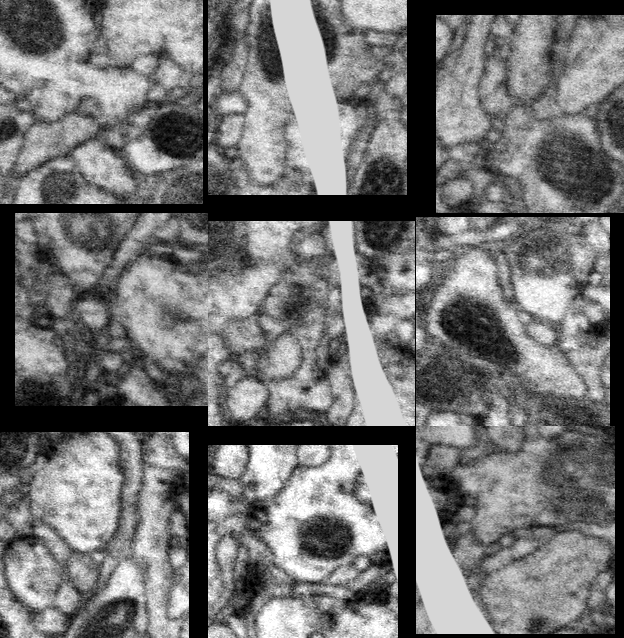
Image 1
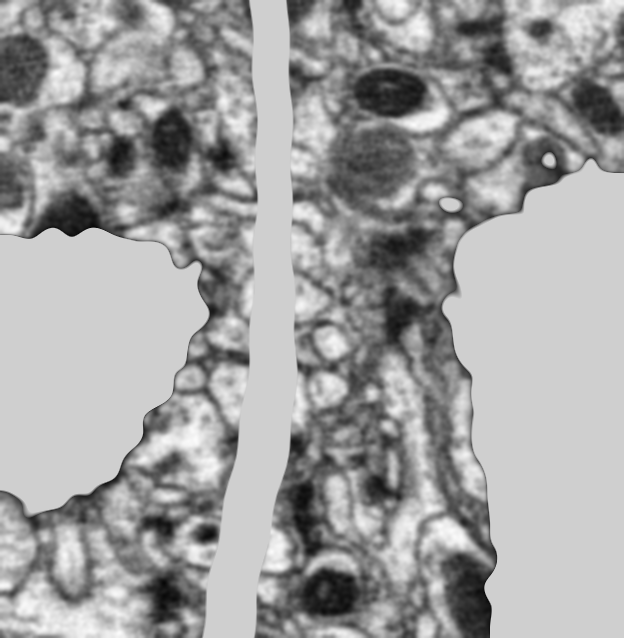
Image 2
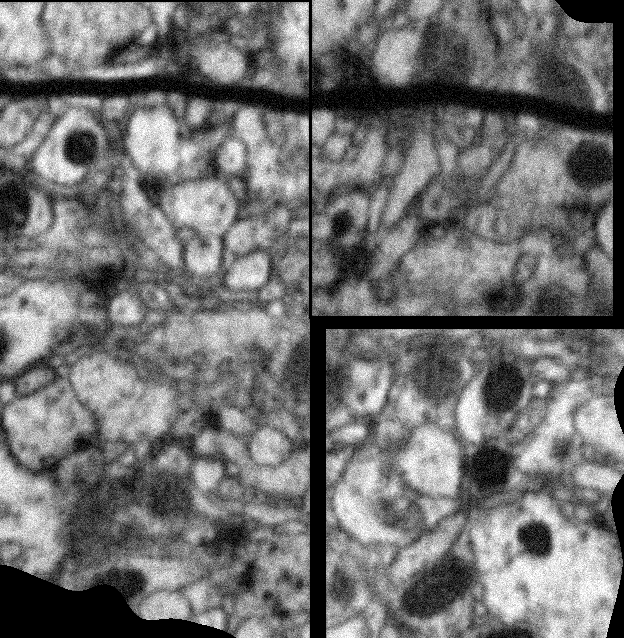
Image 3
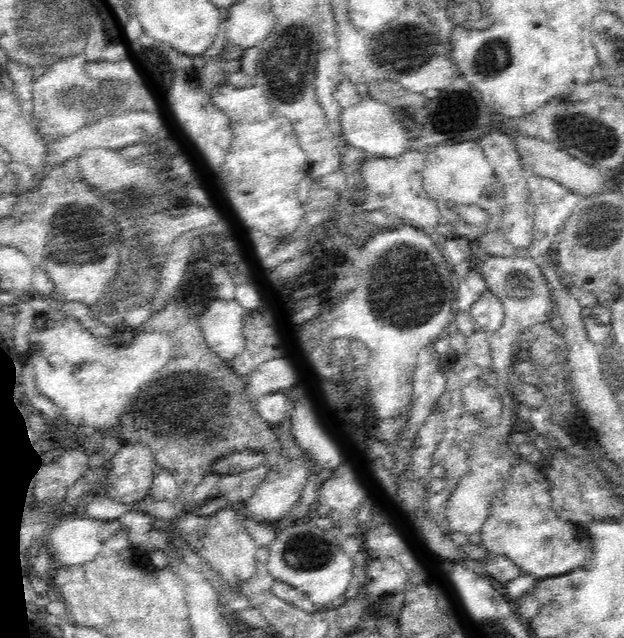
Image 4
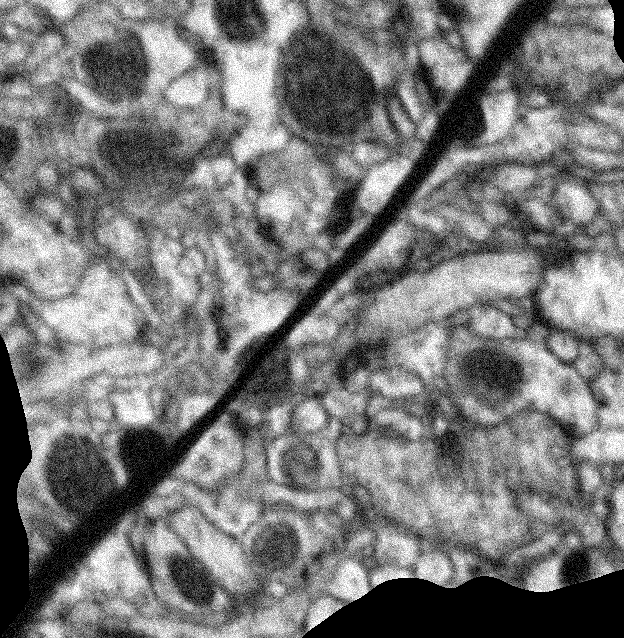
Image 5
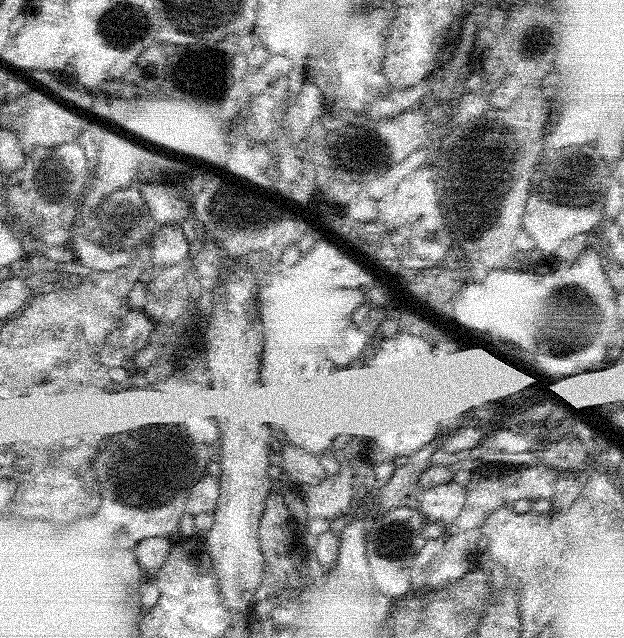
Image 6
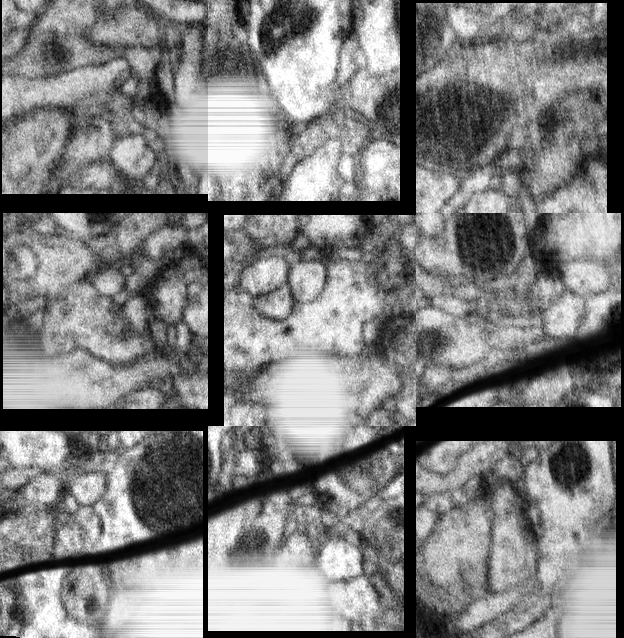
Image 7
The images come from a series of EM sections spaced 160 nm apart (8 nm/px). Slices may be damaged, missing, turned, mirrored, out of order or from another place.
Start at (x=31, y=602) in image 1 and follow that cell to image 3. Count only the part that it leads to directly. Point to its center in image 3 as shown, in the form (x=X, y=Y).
(x=49, y=424)

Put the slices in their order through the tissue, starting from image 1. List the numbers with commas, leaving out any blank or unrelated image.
1, 2, 3, 4, 5, 6, 7

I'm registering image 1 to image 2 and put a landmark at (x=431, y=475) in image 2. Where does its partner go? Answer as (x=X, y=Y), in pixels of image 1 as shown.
(x=134, y=526)

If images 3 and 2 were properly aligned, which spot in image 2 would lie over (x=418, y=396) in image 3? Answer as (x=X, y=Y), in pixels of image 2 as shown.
(x=408, y=170)

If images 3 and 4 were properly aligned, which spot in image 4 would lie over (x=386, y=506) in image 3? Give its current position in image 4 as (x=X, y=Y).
(x=512, y=205)

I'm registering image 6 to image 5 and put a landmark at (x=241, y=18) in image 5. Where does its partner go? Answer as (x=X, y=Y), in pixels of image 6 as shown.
(x=574, y=319)

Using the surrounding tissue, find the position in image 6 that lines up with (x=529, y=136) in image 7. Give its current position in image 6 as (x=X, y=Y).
(x=468, y=81)

